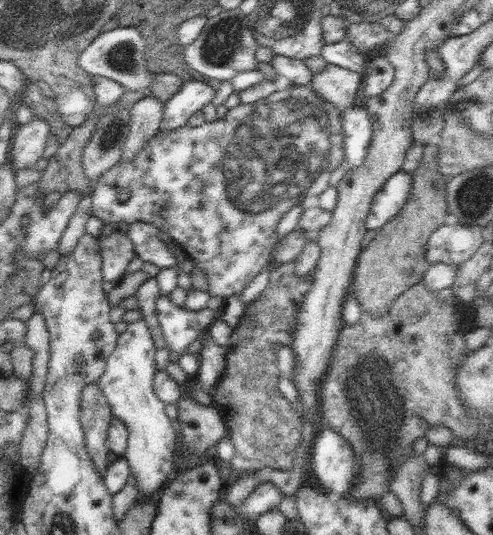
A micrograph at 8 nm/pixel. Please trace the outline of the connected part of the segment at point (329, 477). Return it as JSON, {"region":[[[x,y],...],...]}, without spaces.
{"region":[[[331,427],[323,428],[311,446],[307,468],[327,490],[345,496],[354,488],[355,473],[359,471],[359,464],[353,457],[349,441]]]}

